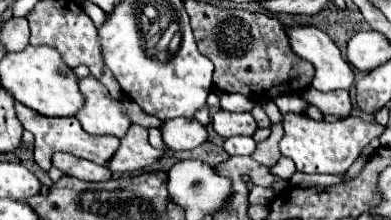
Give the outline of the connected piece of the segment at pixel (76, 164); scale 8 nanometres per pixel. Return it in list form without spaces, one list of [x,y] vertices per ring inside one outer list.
[[[55,153],[53,165],[61,169],[65,175],[73,175],[85,181],[109,181],[111,179],[111,171],[107,167],[95,165],[93,161],[87,161],[87,159],[79,159],[71,153]]]

